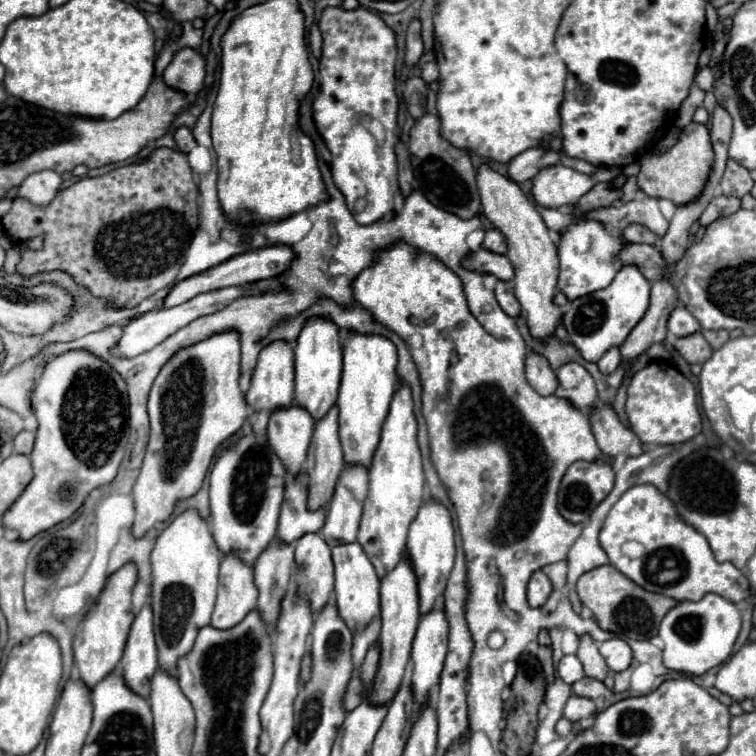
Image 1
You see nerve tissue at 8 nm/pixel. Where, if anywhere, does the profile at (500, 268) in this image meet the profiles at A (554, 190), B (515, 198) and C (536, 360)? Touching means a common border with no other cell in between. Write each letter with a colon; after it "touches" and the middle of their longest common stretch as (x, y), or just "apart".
A: apart
B: touches (511, 266)
C: apart

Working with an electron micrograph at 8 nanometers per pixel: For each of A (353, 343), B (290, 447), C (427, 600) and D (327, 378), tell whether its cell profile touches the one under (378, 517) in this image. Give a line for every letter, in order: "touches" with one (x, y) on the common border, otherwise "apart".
A: touches (382, 426)
B: apart
C: touches (411, 523)
D: apart

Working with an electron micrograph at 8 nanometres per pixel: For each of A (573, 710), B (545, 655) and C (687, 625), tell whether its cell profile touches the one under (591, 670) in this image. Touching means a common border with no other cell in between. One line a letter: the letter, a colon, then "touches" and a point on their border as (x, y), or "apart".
A: apart
B: apart
C: apart

